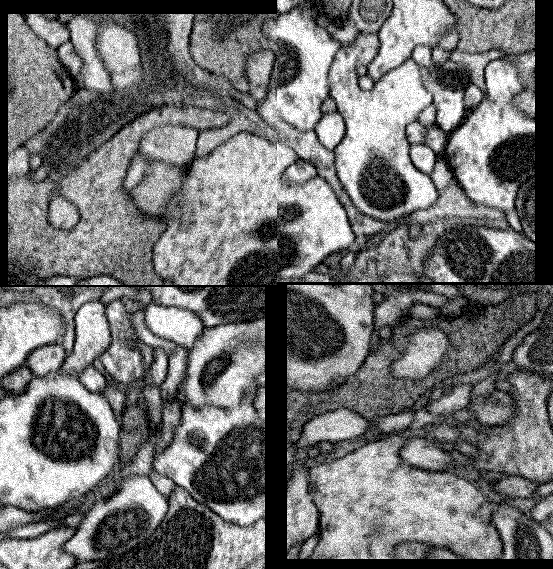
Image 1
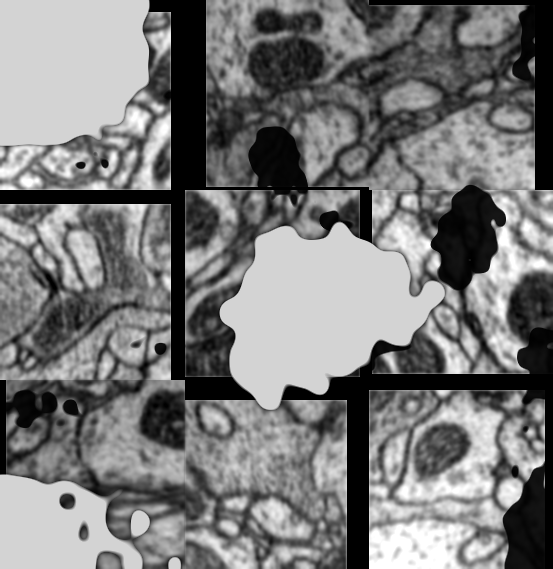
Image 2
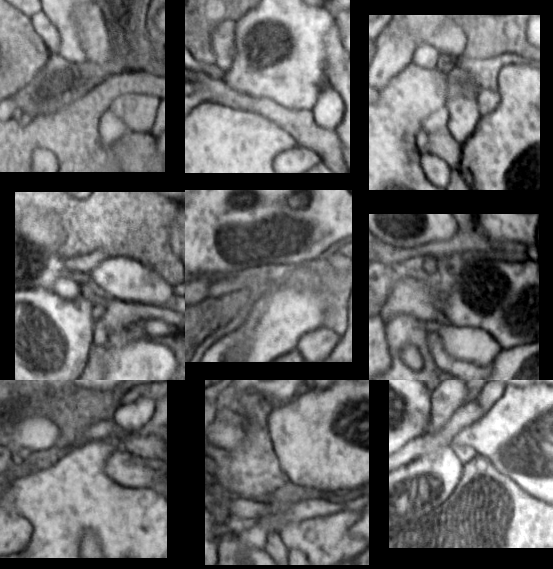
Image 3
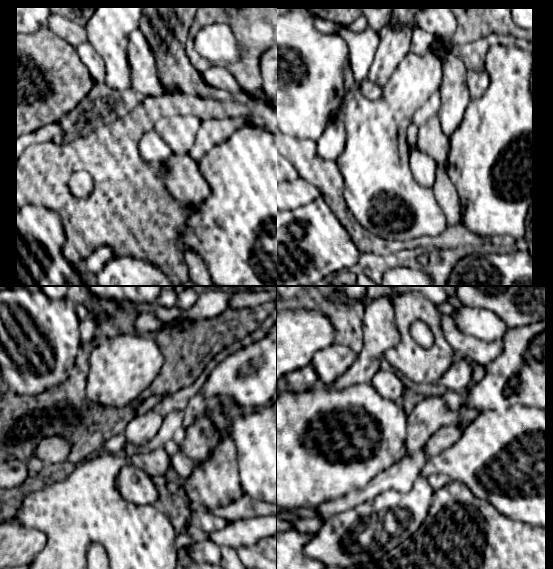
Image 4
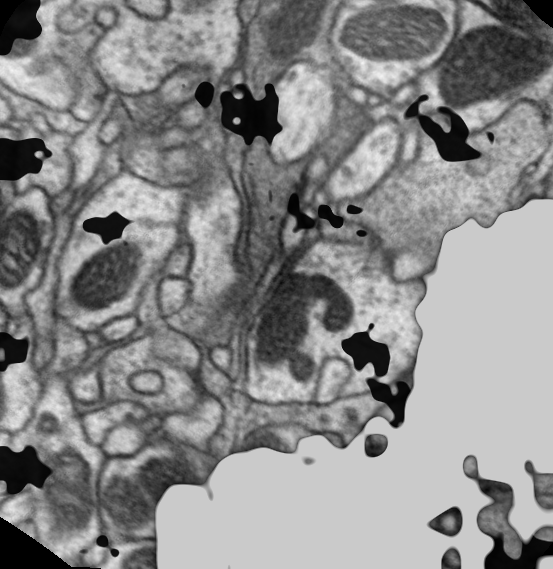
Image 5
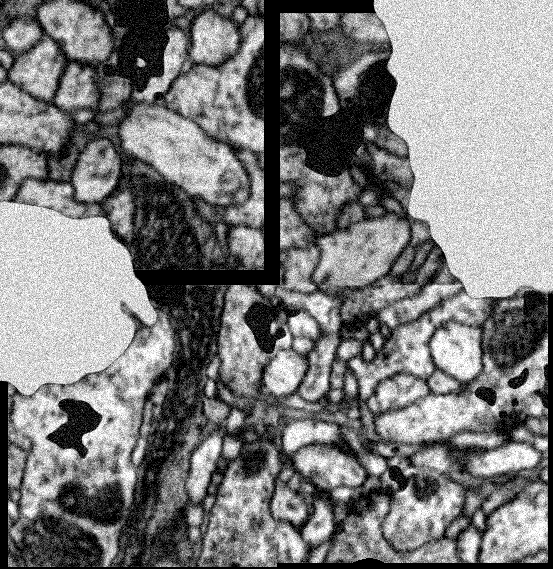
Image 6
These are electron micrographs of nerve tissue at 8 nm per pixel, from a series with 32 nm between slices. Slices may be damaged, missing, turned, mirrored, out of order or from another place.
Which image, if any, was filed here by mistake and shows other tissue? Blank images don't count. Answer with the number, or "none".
6

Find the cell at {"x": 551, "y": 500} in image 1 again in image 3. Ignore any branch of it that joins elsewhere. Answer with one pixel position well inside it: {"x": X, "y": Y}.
{"x": 257, "y": 537}

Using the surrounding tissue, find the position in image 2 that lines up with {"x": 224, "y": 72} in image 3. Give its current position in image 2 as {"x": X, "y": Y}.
{"x": 396, "y": 487}

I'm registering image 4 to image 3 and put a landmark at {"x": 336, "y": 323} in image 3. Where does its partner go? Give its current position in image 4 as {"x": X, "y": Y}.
{"x": 352, "y": 340}

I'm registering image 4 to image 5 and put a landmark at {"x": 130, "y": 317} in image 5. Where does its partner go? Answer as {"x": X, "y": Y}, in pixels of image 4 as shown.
{"x": 375, "y": 385}

